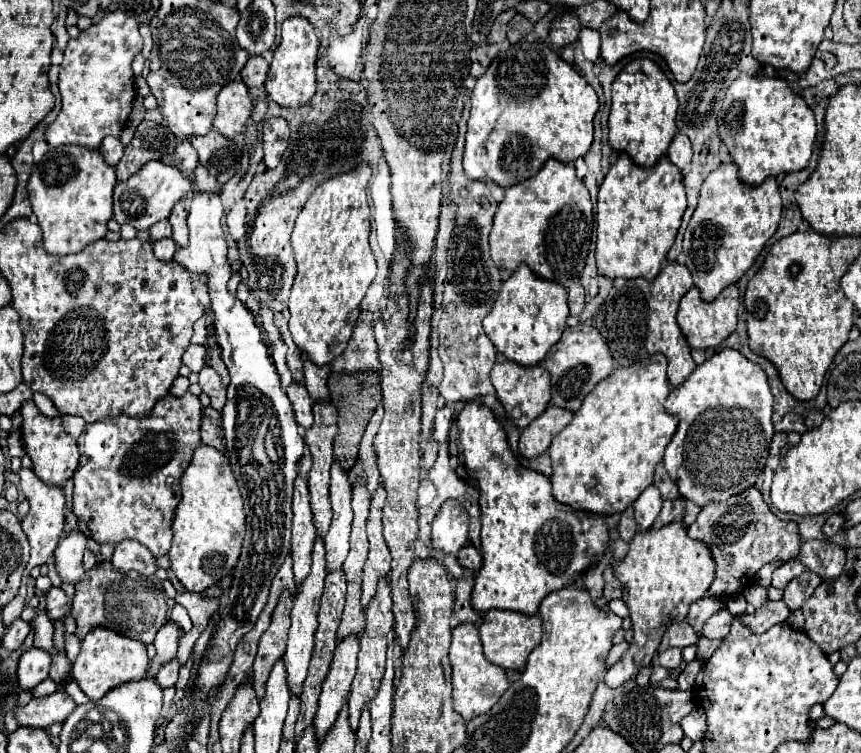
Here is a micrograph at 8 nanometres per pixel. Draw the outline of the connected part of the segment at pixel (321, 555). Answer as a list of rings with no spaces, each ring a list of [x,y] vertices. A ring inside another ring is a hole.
[[[317,536],[311,552],[313,564],[307,580],[299,586],[299,590],[293,594],[293,606],[291,606],[291,628],[289,628],[289,640],[287,640],[287,650],[285,650],[285,664],[287,664],[287,682],[291,688],[291,694],[301,694],[301,684],[307,676],[307,666],[311,660],[313,652],[313,634],[317,630],[317,610],[319,610],[319,600],[323,594],[323,582],[327,576],[327,566],[325,566],[325,546],[323,538]]]

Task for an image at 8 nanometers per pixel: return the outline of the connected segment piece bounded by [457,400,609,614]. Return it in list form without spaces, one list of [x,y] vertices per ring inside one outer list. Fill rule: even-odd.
[[[467,402],[457,416],[457,444],[461,460],[469,474],[477,478],[481,490],[481,556],[483,566],[475,572],[475,584],[471,592],[473,610],[485,614],[489,610],[515,610],[523,614],[537,614],[541,600],[567,584],[581,570],[589,568],[593,560],[605,552],[609,540],[609,528],[603,518],[585,510],[573,510],[567,504],[559,504],[551,494],[551,480],[541,472],[519,468],[513,458],[507,436],[493,416],[493,410],[481,402]]]

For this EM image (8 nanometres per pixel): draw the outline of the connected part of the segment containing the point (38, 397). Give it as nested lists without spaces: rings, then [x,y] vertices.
[[[41,392],[37,394],[33,394],[33,402],[35,402],[35,406],[45,414],[45,416],[49,416],[49,418],[53,418],[53,416],[59,416],[59,410],[55,408],[55,404],[51,404],[51,400],[47,400],[47,396],[43,396]]]

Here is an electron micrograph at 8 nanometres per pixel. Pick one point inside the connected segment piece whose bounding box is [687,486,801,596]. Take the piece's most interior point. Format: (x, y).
(743, 534)

